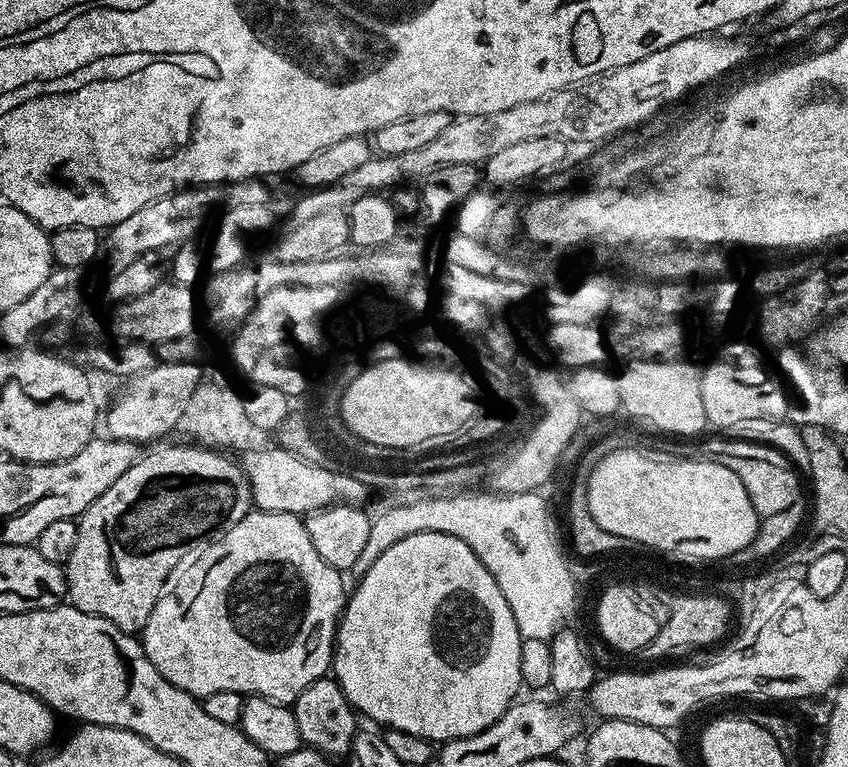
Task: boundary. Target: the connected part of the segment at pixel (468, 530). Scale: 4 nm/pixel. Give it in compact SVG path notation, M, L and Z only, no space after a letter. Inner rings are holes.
M484 490L428 494L423 497L425 500L396 504L385 512L375 513L367 555L378 557L390 550L394 542L416 532L450 534L466 542L482 566L490 570L494 582L498 582L498 590L510 602L510 614L518 622L521 637L551 641L575 614L578 591L568 569L569 557L564 557L564 548L560 545L556 520L540 492L505 496L480 491Z

